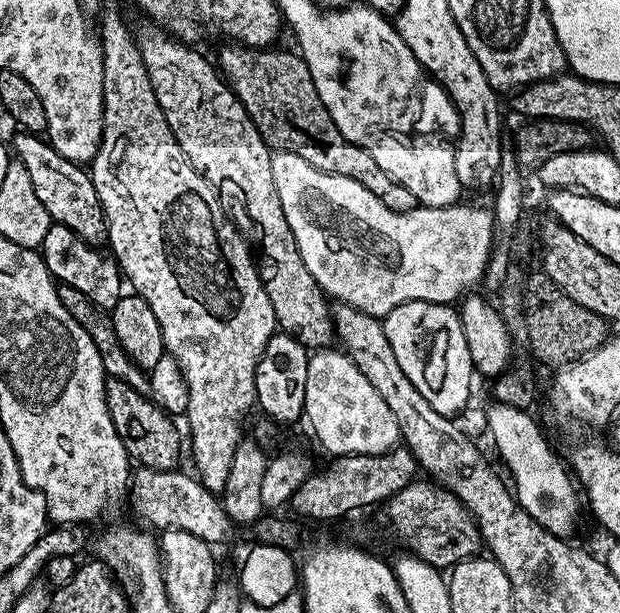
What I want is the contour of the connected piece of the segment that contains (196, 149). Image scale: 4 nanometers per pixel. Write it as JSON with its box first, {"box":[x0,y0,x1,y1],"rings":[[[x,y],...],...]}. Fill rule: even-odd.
{"box":[137,29,335,349],"rings":[[[153,29],[137,36],[138,49],[142,54],[144,69],[150,78],[152,89],[156,93],[156,101],[161,105],[164,117],[180,145],[180,149],[188,157],[190,164],[203,172],[211,185],[218,184],[221,192],[233,193],[233,199],[240,203],[240,211],[248,221],[254,238],[258,239],[260,256],[260,274],[268,293],[268,301],[272,301],[272,313],[275,324],[285,334],[300,341],[307,349],[326,349],[335,342],[334,321],[331,315],[331,304],[321,285],[308,273],[304,261],[298,252],[292,229],[284,217],[280,205],[280,193],[276,193],[276,185],[272,181],[271,148],[262,139],[261,133],[250,119],[246,106],[235,96],[233,90],[224,82],[219,74],[200,52],[191,49],[185,42],[171,37],[165,30]]]}

